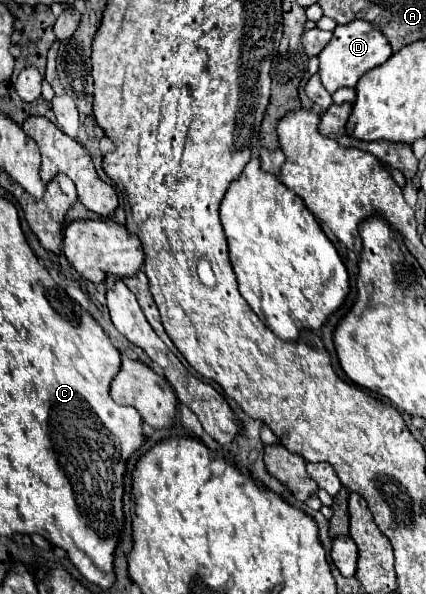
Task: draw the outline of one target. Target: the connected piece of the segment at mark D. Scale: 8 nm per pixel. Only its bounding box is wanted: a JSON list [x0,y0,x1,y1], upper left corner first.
[319,21,393,93]

